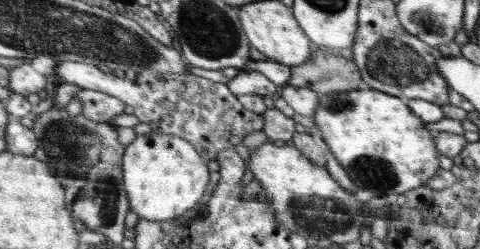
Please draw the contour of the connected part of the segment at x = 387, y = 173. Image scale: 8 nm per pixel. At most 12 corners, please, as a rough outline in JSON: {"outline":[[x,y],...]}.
{"outline":[[318,96],[320,142],[362,203],[427,184],[439,150],[406,101]]}

